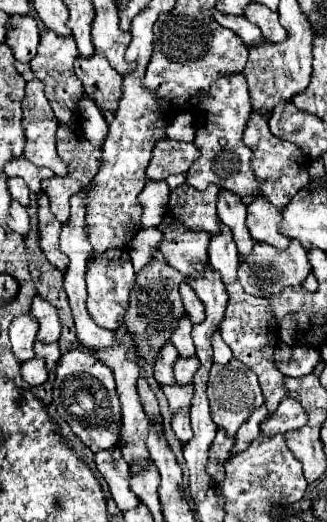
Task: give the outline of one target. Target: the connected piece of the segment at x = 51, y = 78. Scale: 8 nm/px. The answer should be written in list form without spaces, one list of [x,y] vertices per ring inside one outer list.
[[[42,29],[40,35],[40,45],[38,45],[38,53],[36,57],[30,61],[30,67],[36,75],[36,79],[46,83],[46,97],[50,101],[50,107],[56,113],[58,123],[76,123],[80,121],[80,99],[84,95],[84,87],[80,83],[80,79],[74,75],[74,61],[78,59],[78,49],[74,43],[74,37],[58,37],[48,29]]]

